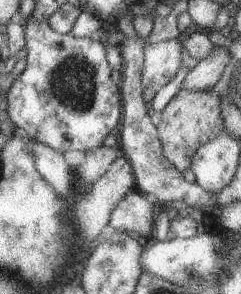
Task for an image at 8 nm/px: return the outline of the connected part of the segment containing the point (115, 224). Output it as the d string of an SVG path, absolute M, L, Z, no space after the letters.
M131 190L113 206L109 225L115 231L127 232L142 241L154 228L155 202L154 199Z

